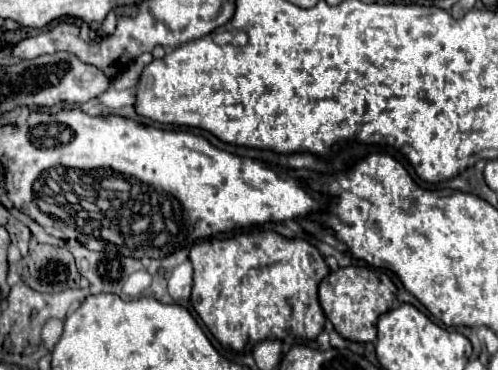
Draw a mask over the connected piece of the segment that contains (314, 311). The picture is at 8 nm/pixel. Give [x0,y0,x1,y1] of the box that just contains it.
[190,231,330,351]

